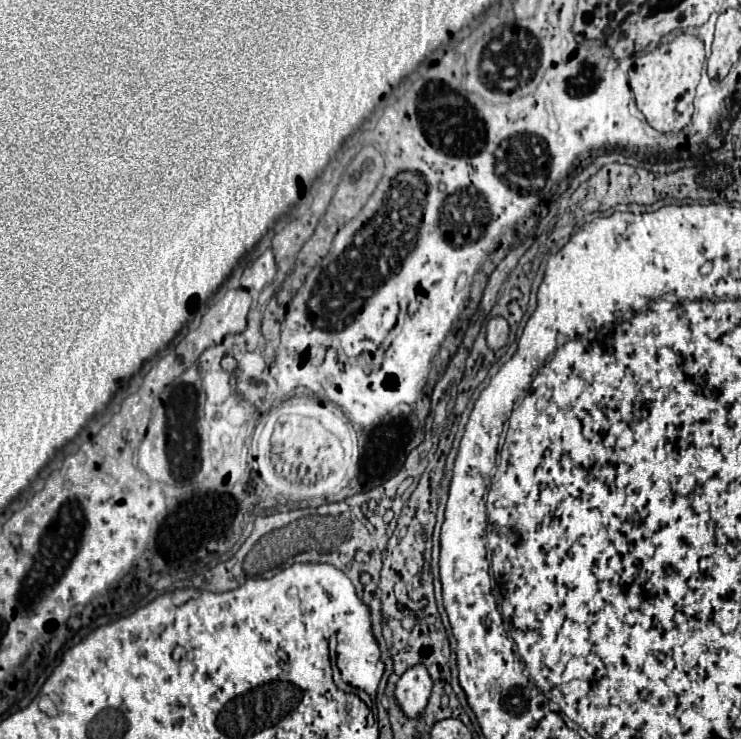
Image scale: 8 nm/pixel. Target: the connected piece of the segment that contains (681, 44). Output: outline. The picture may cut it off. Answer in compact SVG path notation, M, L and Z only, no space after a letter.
M678 34L672 40L664 40L652 52L642 54L630 68L630 88L636 94L640 112L648 124L658 132L678 132L692 116L692 100L700 82L704 66L704 42L700 36Z

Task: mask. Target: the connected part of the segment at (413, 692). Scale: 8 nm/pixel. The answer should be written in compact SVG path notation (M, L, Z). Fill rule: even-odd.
M416 664L410 666L398 680L396 680L396 690L394 690L394 698L400 706L400 710L408 716L408 718L418 718L424 712L424 706L430 698L430 690L432 690L432 678L426 670L424 664Z

